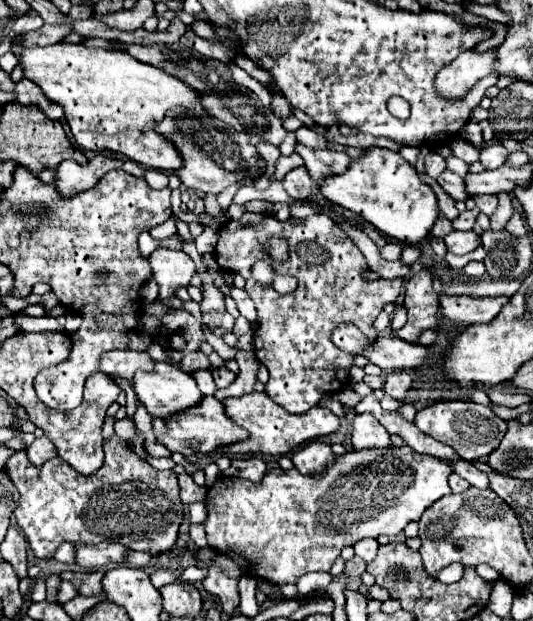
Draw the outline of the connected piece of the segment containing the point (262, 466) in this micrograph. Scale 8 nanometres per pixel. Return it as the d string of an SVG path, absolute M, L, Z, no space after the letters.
M251 456L251 458L233 458L233 464L229 470L225 470L225 476L237 476L237 478L245 478L251 482L259 482L265 476L267 464L263 458L259 456Z

